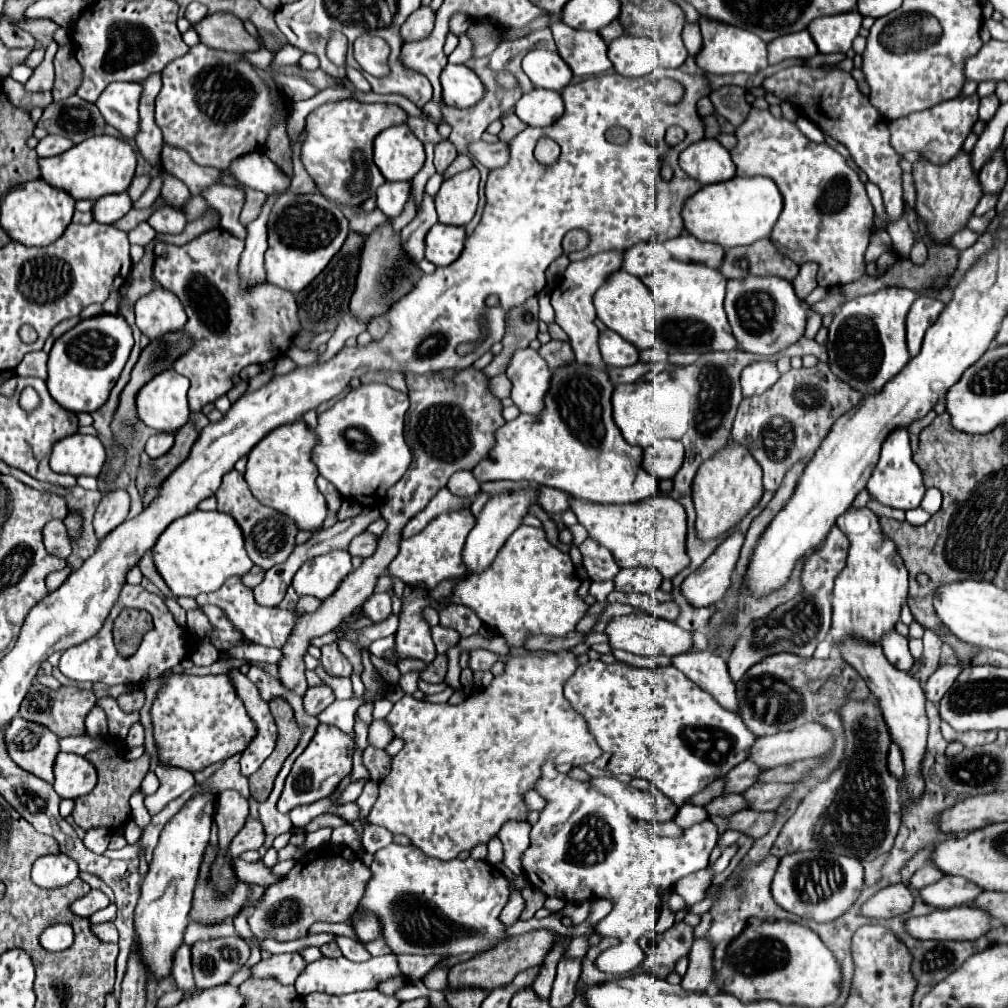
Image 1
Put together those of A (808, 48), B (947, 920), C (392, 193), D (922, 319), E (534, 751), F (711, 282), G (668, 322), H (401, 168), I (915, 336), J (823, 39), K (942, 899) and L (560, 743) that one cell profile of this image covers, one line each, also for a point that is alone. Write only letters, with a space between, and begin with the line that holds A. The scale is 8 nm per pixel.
A
B
C
D I
E L
F G
H
J
K

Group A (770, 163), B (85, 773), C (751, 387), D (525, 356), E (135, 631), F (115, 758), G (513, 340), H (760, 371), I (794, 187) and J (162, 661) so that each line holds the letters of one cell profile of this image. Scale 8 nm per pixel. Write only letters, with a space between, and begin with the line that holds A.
A I
B
C H
D
E
F
G
J

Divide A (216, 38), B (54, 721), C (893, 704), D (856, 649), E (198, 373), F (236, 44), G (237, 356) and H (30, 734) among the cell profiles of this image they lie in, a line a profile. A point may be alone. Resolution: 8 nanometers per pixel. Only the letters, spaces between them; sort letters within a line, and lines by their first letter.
A F
B
C D
E G
H

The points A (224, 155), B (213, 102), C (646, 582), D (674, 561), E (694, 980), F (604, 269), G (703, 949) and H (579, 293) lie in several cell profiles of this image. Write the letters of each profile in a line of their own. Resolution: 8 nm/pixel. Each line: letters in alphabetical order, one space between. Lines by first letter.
A B
C
D
E G
F H

